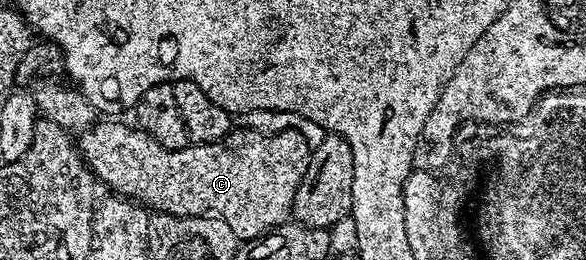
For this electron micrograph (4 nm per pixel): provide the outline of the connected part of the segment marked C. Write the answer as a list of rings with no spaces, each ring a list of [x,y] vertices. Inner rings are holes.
[[[122,121],[102,122],[106,123],[97,122],[80,135],[82,157],[99,184],[107,183],[115,196],[125,197],[138,205],[143,203],[151,207],[146,209],[154,213],[175,215],[181,219],[191,219],[197,215],[225,219],[240,241],[259,240],[291,218],[298,186],[302,184],[312,162],[310,140],[296,130],[279,135],[261,135],[257,129],[234,129],[228,141],[199,143],[179,151],[169,151],[137,126],[134,128],[118,123]]]

